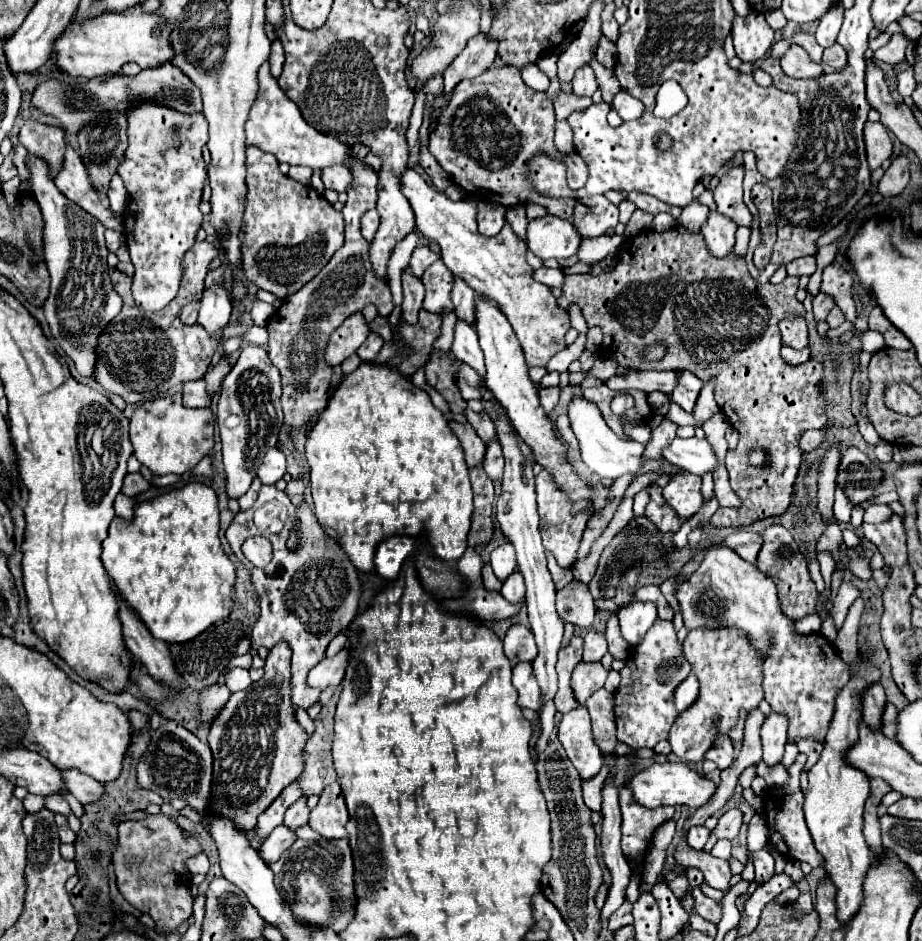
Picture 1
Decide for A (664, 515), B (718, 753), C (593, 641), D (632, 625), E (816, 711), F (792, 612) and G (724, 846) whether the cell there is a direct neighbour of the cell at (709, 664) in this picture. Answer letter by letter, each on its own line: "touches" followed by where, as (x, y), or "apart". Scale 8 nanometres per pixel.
A: apart
B: touches (713, 743)
C: apart
D: apart
E: touches (750, 642)
F: apart
G: apart

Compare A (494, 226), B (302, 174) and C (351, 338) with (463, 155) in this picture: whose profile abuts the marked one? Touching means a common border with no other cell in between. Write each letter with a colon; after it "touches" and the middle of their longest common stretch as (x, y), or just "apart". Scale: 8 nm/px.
A: touches (493, 202)
B: apart
C: apart

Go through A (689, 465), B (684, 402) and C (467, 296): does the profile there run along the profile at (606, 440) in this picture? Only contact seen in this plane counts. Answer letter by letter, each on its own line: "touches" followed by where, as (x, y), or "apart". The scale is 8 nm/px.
A: touches (673, 464)
B: apart
C: apart

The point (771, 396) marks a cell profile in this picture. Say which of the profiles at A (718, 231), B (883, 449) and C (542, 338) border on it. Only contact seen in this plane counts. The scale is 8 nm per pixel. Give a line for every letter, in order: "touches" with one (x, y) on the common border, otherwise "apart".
A: touches (710, 249)
B: apart
C: touches (559, 306)

